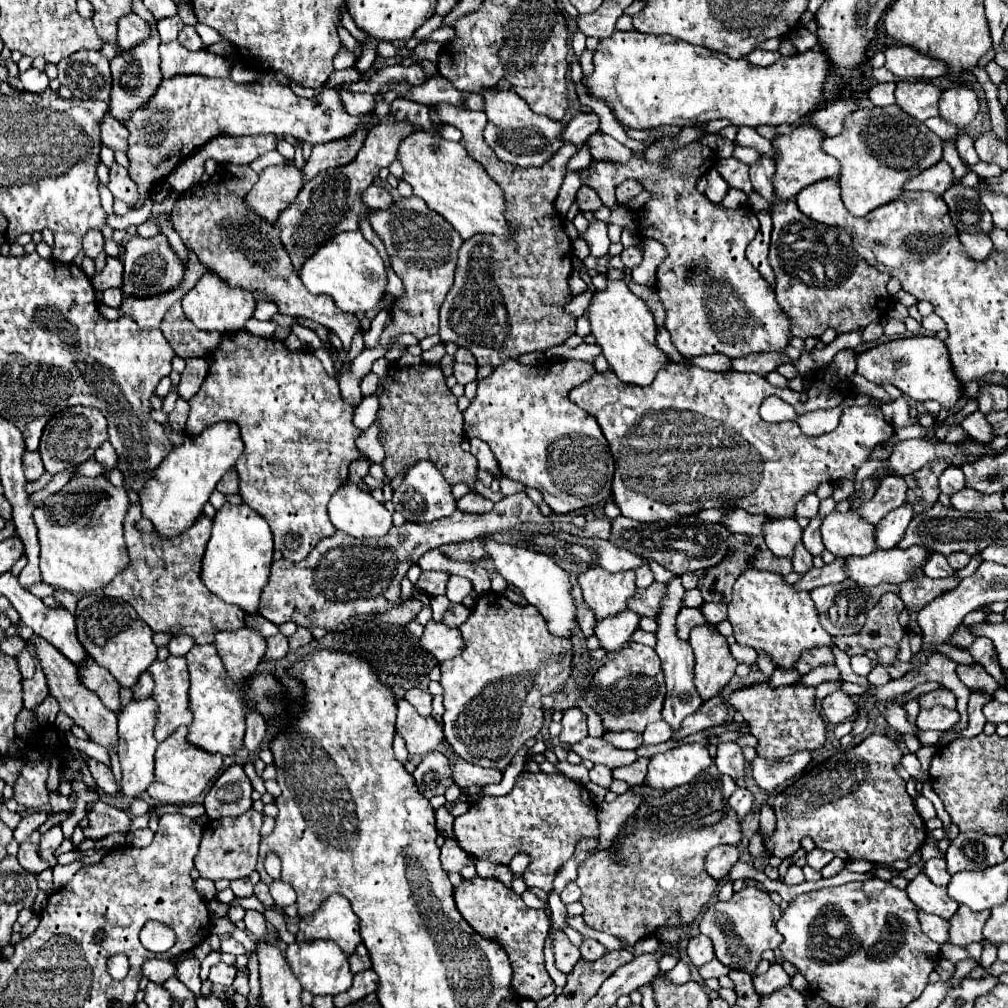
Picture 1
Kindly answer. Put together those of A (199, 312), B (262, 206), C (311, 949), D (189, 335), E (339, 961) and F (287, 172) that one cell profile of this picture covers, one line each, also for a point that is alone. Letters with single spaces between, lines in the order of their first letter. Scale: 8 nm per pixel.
A
B F
C E
D

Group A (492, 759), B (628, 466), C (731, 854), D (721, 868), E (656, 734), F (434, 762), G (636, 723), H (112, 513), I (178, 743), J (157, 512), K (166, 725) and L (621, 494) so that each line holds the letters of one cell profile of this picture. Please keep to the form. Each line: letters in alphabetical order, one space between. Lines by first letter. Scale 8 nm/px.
A
B L
C D
E
F
G
H
I
J
K

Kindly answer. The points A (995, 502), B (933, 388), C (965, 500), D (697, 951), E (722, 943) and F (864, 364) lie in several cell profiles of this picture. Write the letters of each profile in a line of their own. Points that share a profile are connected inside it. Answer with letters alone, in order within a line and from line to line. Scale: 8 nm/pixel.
A C
B F
D
E

